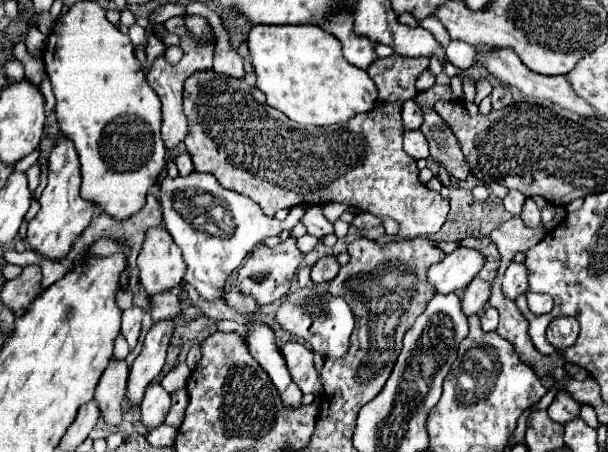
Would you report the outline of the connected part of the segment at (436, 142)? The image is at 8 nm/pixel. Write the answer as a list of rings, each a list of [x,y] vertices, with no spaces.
[[[435,89],[417,93],[415,103],[423,109],[423,125],[421,125],[421,133],[425,135],[425,139],[429,141],[431,147],[431,157],[439,163],[445,165],[445,169],[457,177],[457,179],[465,179],[469,175],[469,165],[465,163],[465,157],[459,149],[459,143],[455,139],[455,135],[451,133],[451,129],[445,125],[445,121],[435,113],[433,105],[437,101],[437,93]]]

